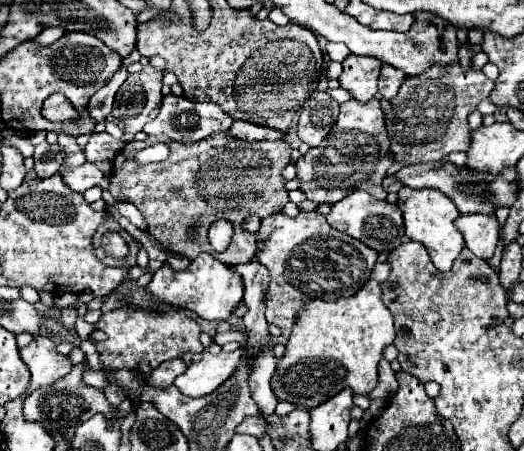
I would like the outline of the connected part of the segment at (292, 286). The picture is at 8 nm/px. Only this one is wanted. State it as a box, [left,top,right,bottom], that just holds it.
[255,212,377,334]

